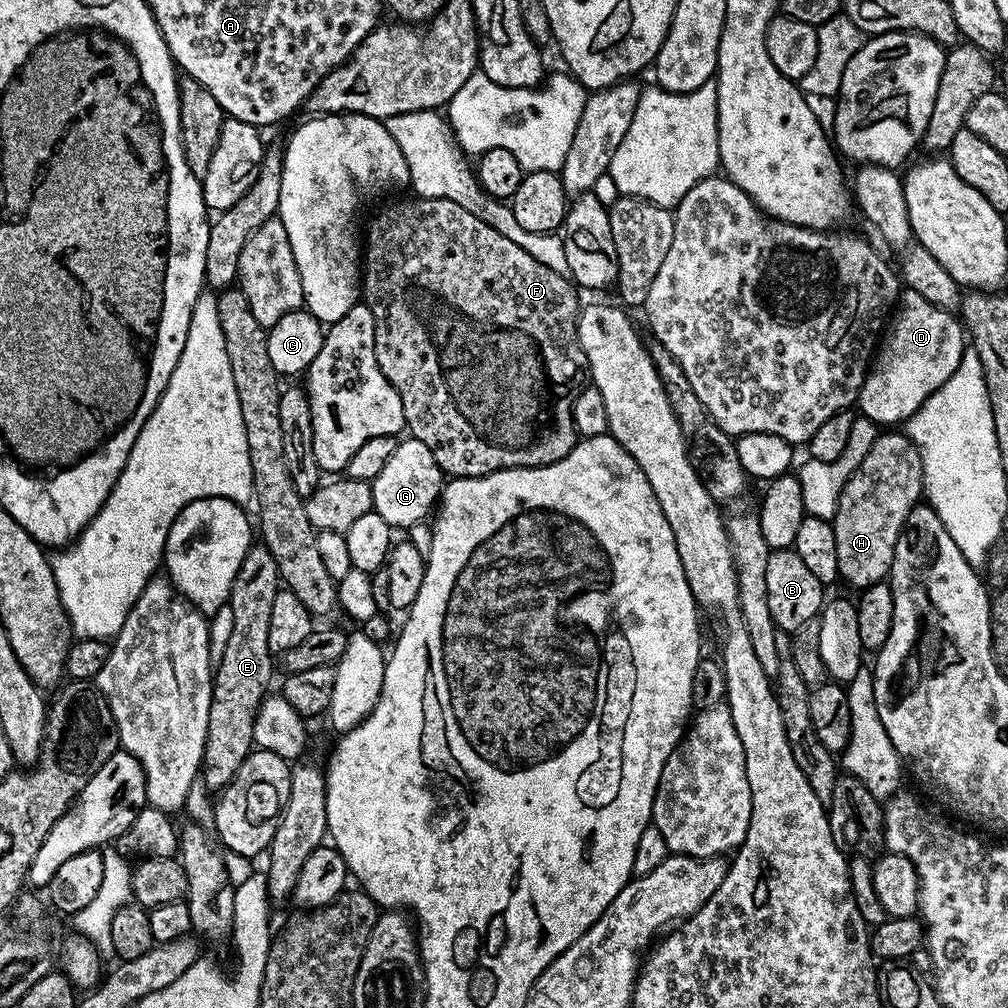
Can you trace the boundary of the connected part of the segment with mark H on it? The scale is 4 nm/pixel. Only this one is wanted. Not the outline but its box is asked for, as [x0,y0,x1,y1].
[832,430,924,590]

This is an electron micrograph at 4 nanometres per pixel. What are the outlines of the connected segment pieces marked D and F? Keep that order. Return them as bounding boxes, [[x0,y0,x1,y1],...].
[[858,294,966,426],[362,199,588,478]]

